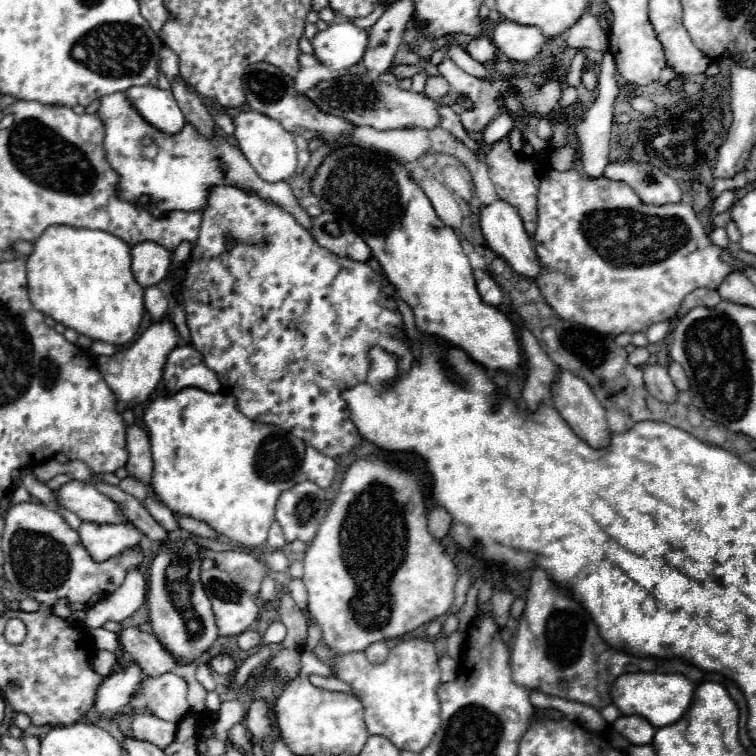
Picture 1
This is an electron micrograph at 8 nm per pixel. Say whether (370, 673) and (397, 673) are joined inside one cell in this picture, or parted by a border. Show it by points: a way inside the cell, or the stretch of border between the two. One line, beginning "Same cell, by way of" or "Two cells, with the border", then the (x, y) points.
Same cell, by way of (383, 675)

